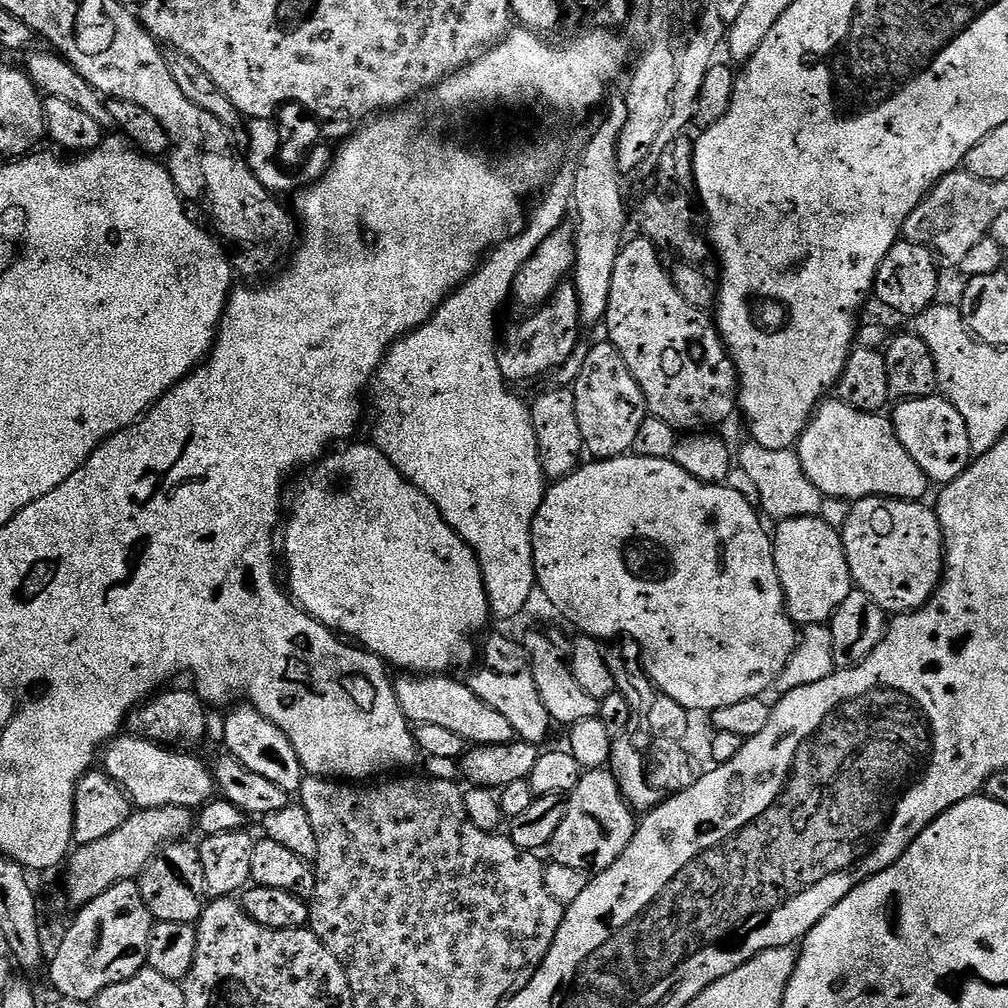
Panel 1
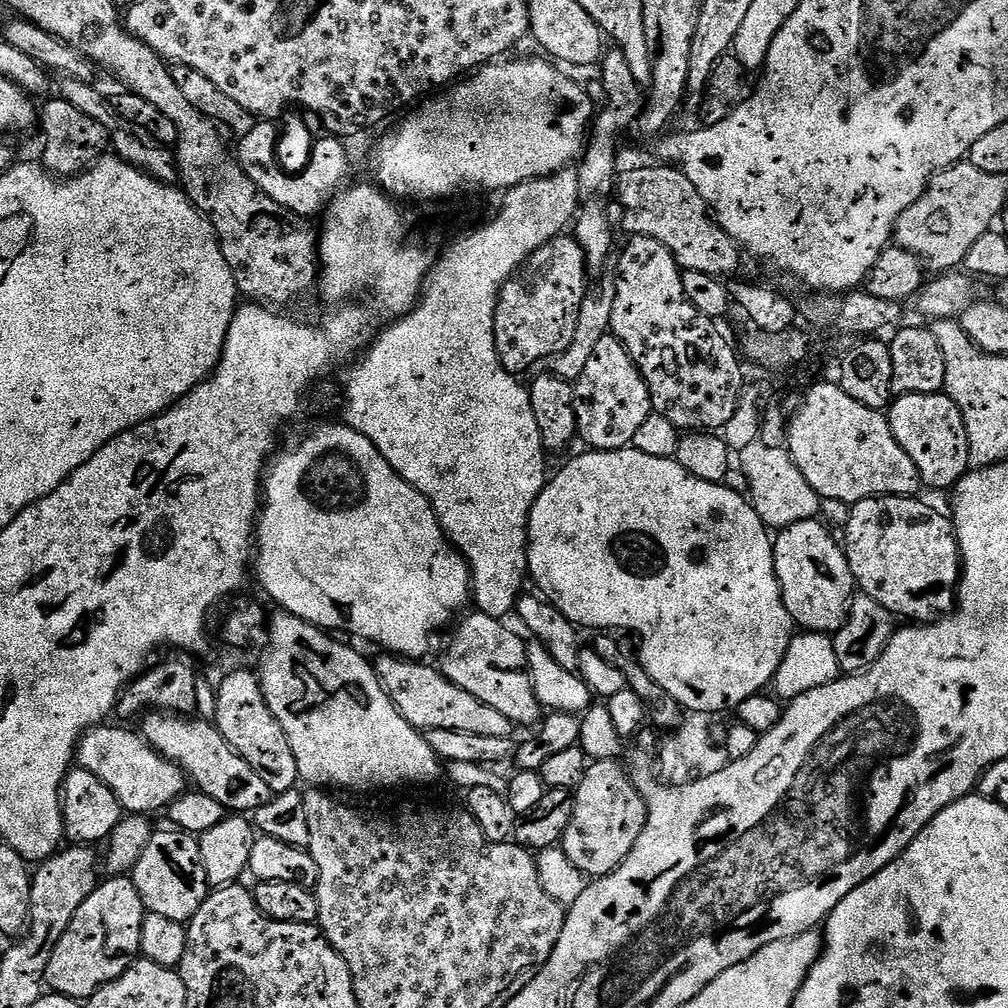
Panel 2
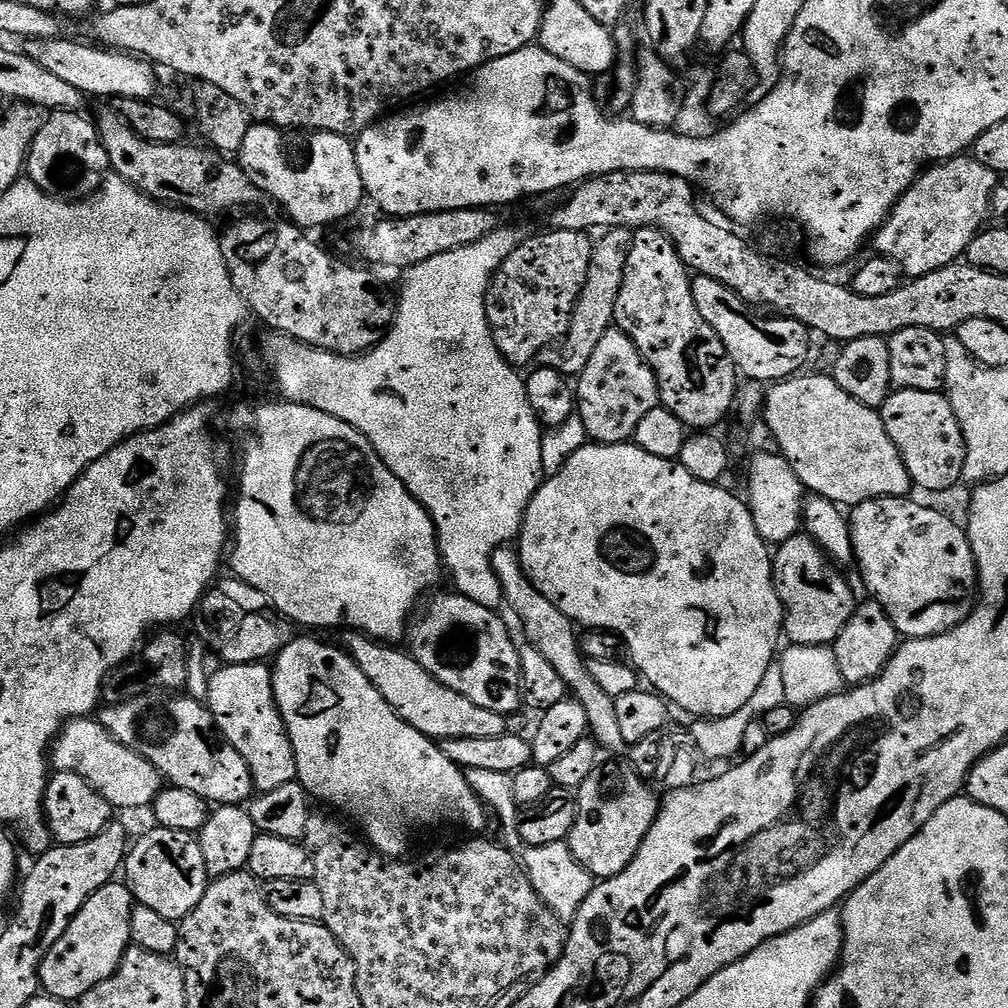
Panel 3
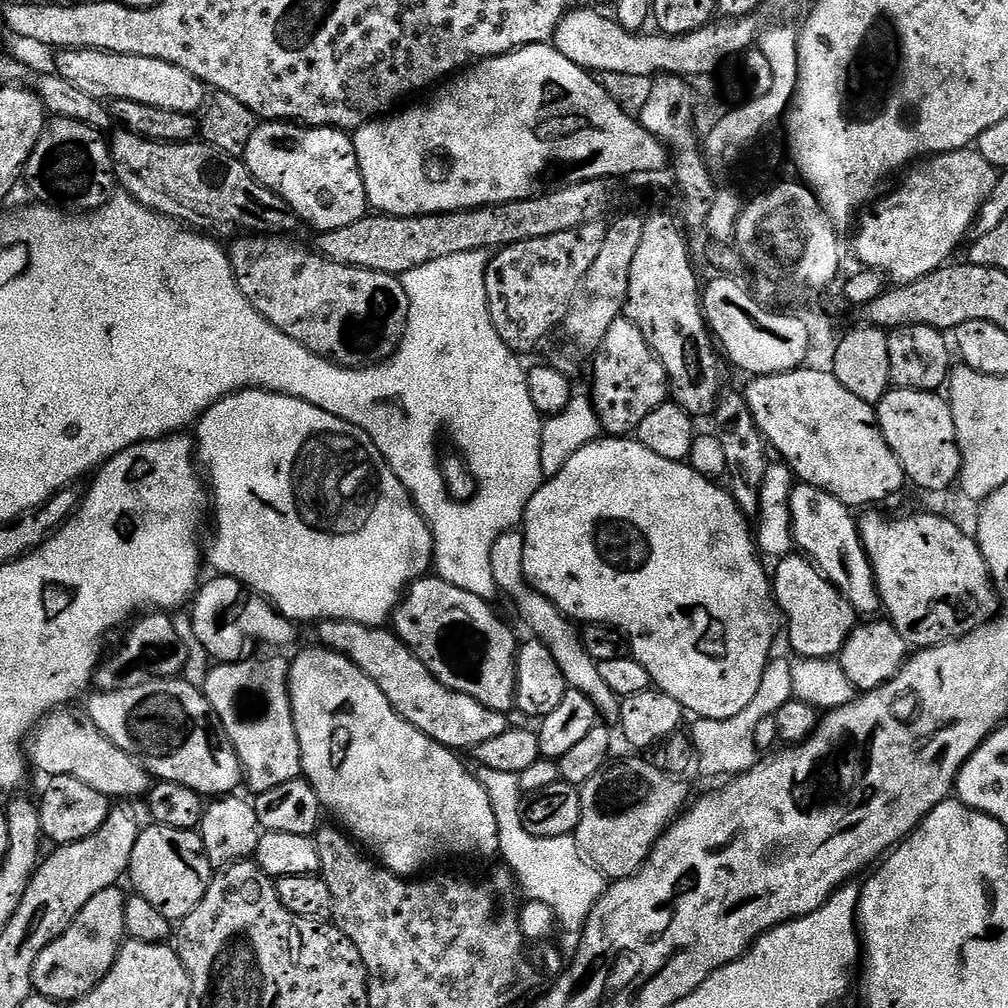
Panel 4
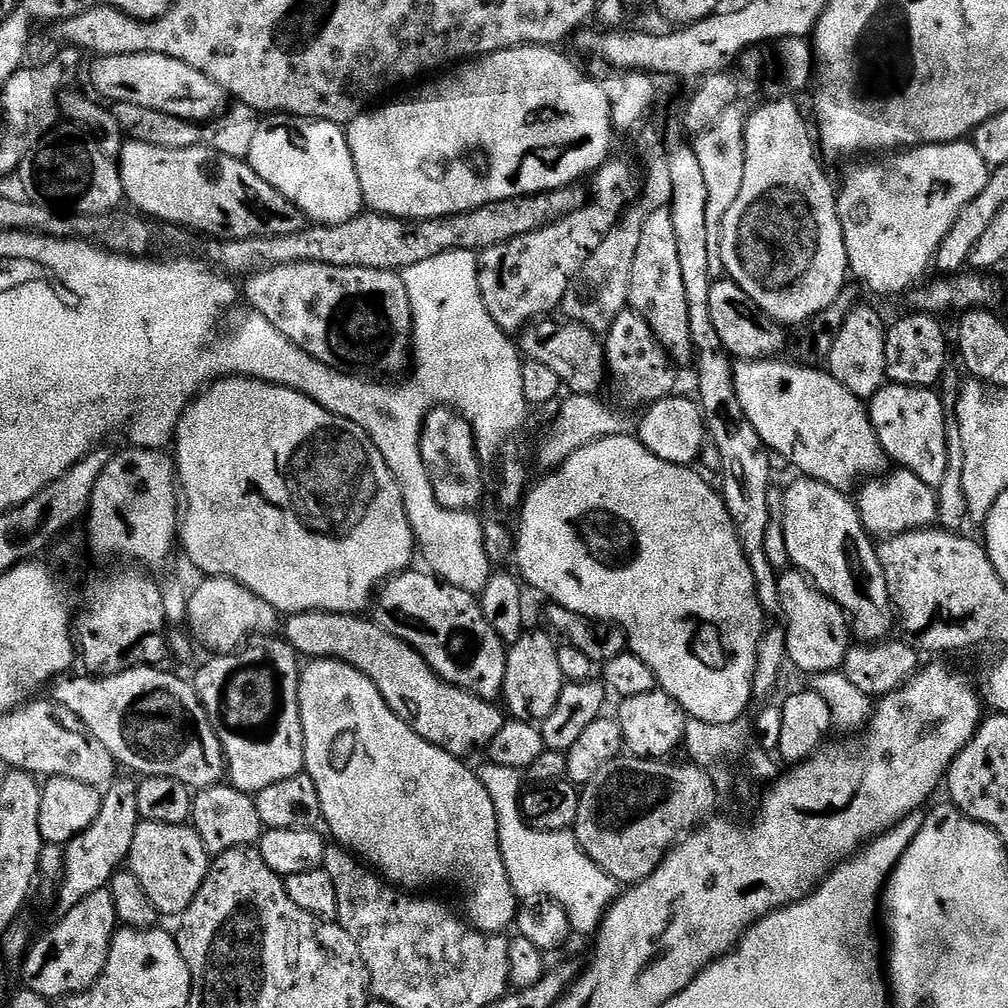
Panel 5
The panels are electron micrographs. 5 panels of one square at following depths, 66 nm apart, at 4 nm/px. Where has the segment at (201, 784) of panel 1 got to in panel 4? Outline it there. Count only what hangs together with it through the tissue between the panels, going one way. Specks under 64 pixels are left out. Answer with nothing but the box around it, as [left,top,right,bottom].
[26,706,150,798]

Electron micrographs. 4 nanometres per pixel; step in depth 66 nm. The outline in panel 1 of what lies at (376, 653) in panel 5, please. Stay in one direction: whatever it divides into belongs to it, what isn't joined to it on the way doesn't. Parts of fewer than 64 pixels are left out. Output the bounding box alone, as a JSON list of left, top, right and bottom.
[394,674,517,746]

